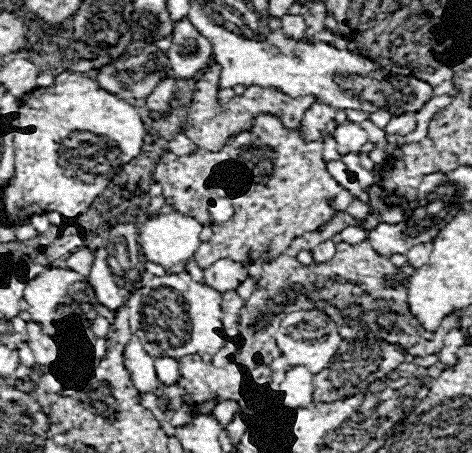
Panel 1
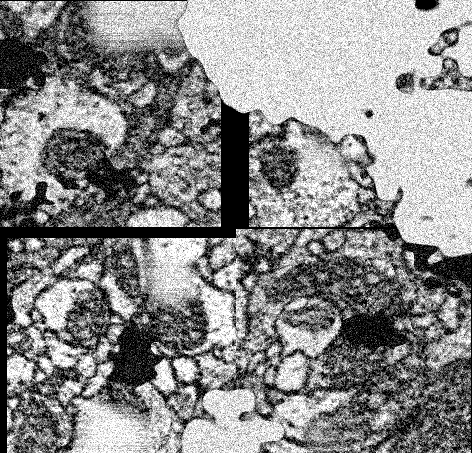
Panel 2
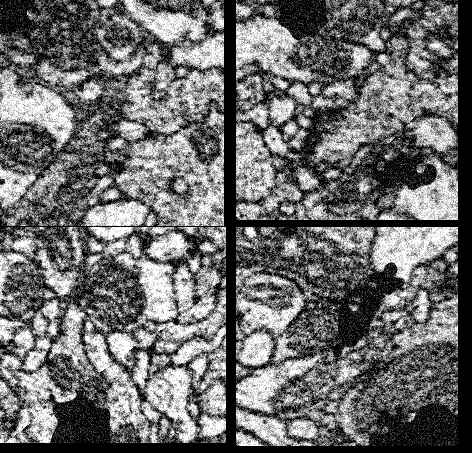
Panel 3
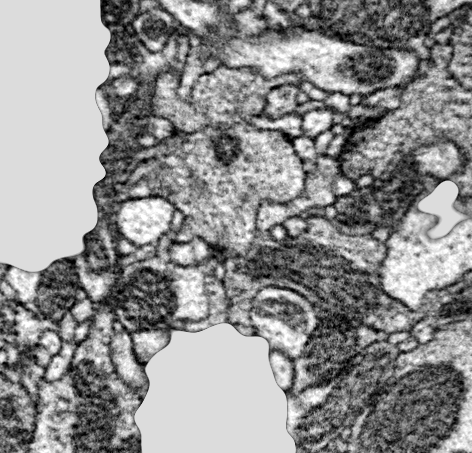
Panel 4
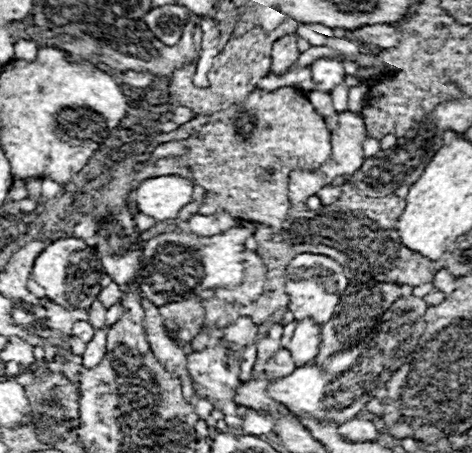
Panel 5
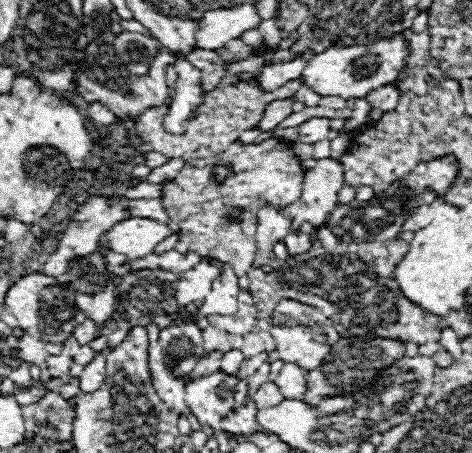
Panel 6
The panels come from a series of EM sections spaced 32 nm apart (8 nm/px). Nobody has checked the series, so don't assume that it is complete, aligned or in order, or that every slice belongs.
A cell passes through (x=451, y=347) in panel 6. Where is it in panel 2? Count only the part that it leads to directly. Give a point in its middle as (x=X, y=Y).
(x=448, y=312)

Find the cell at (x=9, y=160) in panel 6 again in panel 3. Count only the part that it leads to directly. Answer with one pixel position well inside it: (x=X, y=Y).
(x=1, y=134)

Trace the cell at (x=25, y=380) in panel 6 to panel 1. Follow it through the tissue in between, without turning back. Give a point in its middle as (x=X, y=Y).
(x=0, y=361)

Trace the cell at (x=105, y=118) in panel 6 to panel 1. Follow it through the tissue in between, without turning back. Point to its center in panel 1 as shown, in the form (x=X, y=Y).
(x=157, y=101)

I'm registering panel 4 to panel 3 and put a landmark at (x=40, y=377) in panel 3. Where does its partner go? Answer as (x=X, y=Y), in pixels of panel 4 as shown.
(x=60, y=387)

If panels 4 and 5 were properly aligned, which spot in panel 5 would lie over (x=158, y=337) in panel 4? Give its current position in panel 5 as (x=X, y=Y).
(x=189, y=310)

